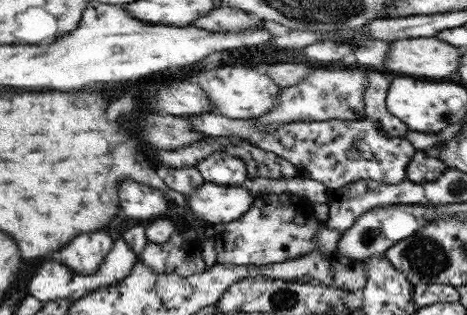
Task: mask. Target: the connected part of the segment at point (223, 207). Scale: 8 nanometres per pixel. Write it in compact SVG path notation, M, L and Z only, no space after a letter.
M205 182L186 197L188 209L202 224L223 224L240 220L256 201L256 195L242 186L218 186Z

